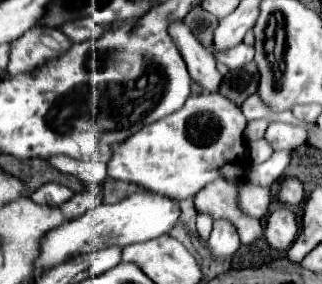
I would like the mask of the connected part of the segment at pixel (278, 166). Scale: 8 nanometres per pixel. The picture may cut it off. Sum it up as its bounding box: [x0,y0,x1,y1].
[246,151,292,187]

